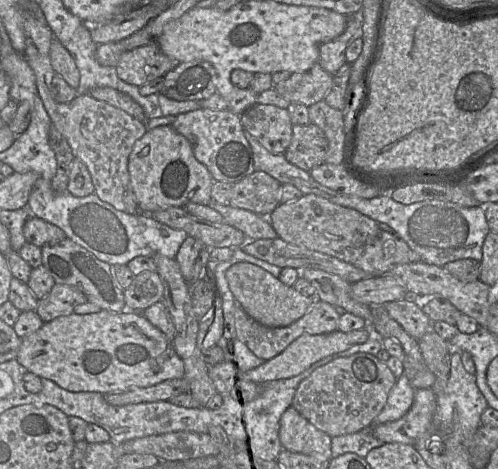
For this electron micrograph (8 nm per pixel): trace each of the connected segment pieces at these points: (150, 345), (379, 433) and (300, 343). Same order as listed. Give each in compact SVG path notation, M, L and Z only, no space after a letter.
M101 309L91 314L57 317L43 323L40 329L21 338L16 359L28 372L53 381L70 392L122 392L137 387L149 387L168 379L182 378L184 366L165 335L141 313L111 312Z
M417 389L408 412L399 420L372 427L373 435L383 443L403 443L427 448L434 430L437 396L432 389Z
M339 329L311 335L304 333L274 358L264 361L247 374L247 379L268 382L288 379L307 370L321 359L343 352L353 344Z

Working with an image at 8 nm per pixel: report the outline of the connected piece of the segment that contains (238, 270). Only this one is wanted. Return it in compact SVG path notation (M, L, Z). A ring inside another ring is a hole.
M248 262L236 264L229 272L229 285L241 307L258 323L267 327L288 326L302 317L314 303L292 286L283 284L277 277Z

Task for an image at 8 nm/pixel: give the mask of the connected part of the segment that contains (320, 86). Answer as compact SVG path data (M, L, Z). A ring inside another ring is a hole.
M317 62L306 72L292 73L287 80L274 85L274 88L289 102L309 107L324 100L332 87L333 78L334 76Z

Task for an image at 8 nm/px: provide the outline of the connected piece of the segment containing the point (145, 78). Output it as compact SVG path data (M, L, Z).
M145 44L124 51L115 66L117 76L124 82L142 86L163 77L176 65L157 44Z

